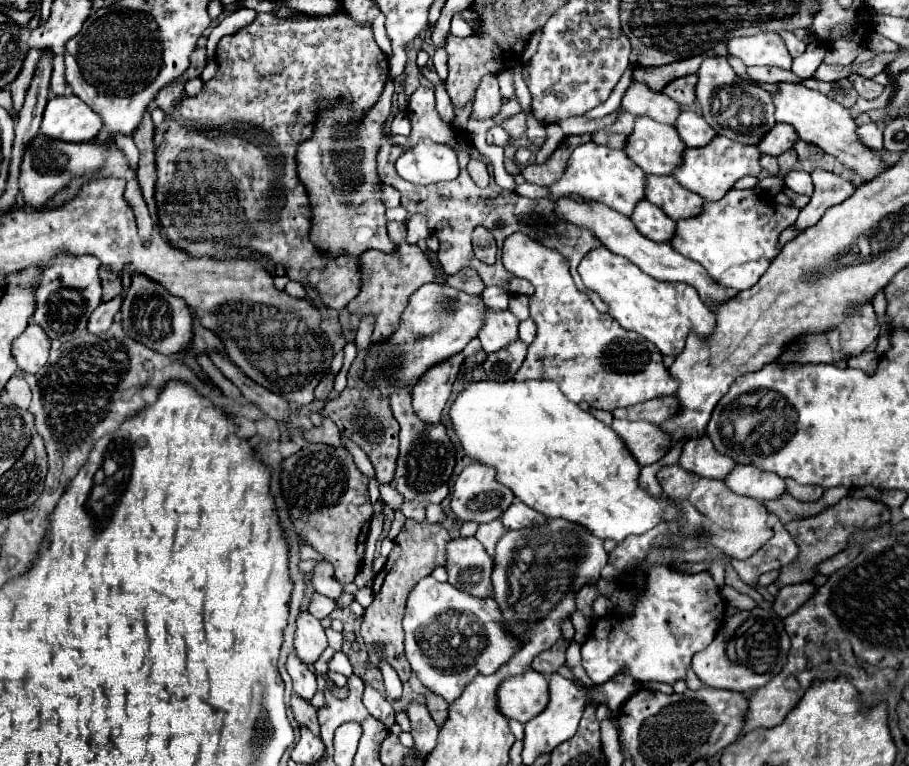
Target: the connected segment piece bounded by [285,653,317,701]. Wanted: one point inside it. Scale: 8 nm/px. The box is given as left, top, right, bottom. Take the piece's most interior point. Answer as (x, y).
(304, 683)

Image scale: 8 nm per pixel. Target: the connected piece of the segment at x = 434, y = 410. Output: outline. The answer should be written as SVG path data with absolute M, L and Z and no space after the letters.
M453 355L445 363L437 363L421 383L413 389L413 411L425 423L439 423L441 413L451 397L451 389L455 377L459 373L459 365L463 363L463 355Z

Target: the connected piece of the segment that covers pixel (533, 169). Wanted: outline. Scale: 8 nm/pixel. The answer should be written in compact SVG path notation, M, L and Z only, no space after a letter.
M571 135L571 137L565 137L561 143L561 147L557 147L557 151L547 159L547 163L543 165L525 165L521 167L521 175L527 183L535 183L535 185L549 185L549 183L555 183L559 177L561 177L561 171L565 171L565 163L573 151L575 145L581 145L581 143L587 143L591 139L591 135Z

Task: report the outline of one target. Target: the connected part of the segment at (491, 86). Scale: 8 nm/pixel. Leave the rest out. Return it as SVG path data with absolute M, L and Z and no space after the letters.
M485 75L485 79L481 81L481 85L475 93L475 101L473 101L469 119L473 119L473 121L493 119L501 111L501 105L503 105L503 101L501 101L499 85L497 85L497 75Z

